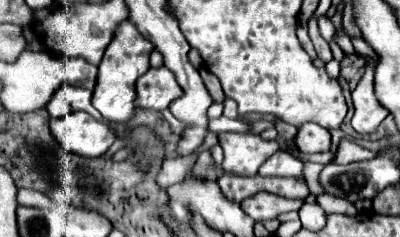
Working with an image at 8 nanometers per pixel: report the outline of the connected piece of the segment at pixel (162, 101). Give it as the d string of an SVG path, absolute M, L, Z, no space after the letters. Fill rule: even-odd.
M166 66L150 68L144 76L140 76L136 92L138 92L136 104L140 108L160 110L160 112L182 96L182 88L178 86L176 76Z

